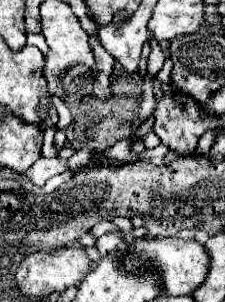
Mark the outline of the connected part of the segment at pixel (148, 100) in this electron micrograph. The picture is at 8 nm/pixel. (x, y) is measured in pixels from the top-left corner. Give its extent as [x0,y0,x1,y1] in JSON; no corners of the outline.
[139,79,155,121]

